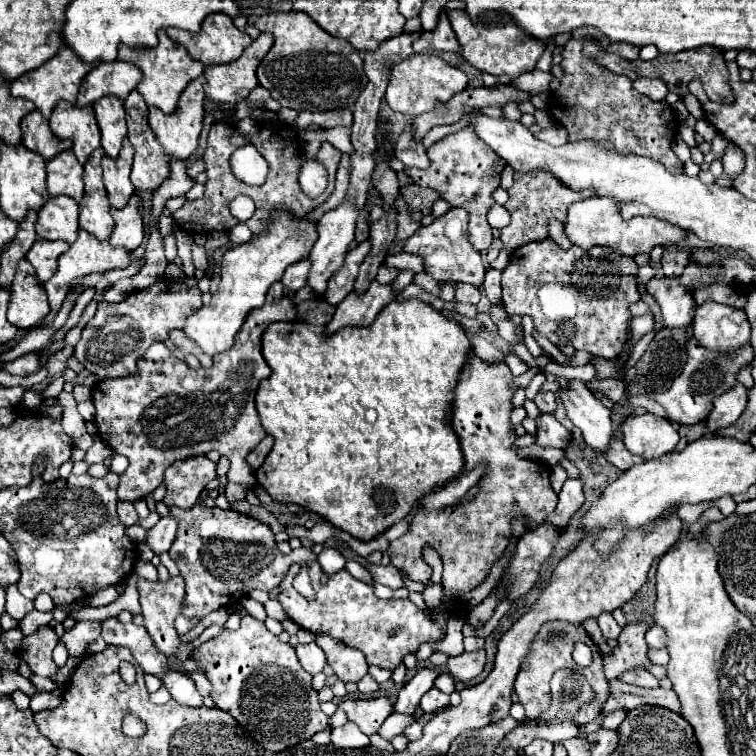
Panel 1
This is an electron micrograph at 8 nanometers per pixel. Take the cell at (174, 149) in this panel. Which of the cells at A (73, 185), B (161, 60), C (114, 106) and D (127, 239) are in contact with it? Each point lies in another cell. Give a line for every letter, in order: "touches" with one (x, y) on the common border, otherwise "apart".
A: apart
B: touches (177, 101)
C: apart
D: apart

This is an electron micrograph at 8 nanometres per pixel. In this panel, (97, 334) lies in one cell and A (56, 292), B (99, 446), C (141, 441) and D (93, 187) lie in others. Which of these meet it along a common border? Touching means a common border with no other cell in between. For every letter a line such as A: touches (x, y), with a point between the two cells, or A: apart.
A: apart
B: apart
C: touches (136, 364)
D: apart

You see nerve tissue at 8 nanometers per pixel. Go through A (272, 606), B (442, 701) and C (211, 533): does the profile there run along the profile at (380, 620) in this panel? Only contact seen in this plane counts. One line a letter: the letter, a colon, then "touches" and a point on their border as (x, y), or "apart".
A: touches (282, 607)
B: apart
C: touches (285, 575)

